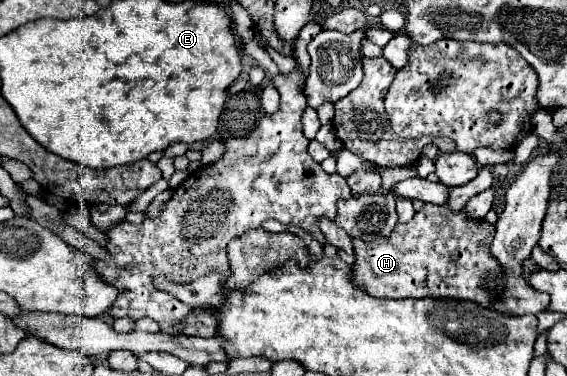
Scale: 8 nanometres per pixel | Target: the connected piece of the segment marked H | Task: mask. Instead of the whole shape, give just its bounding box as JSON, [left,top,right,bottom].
[352,204,502,308]

